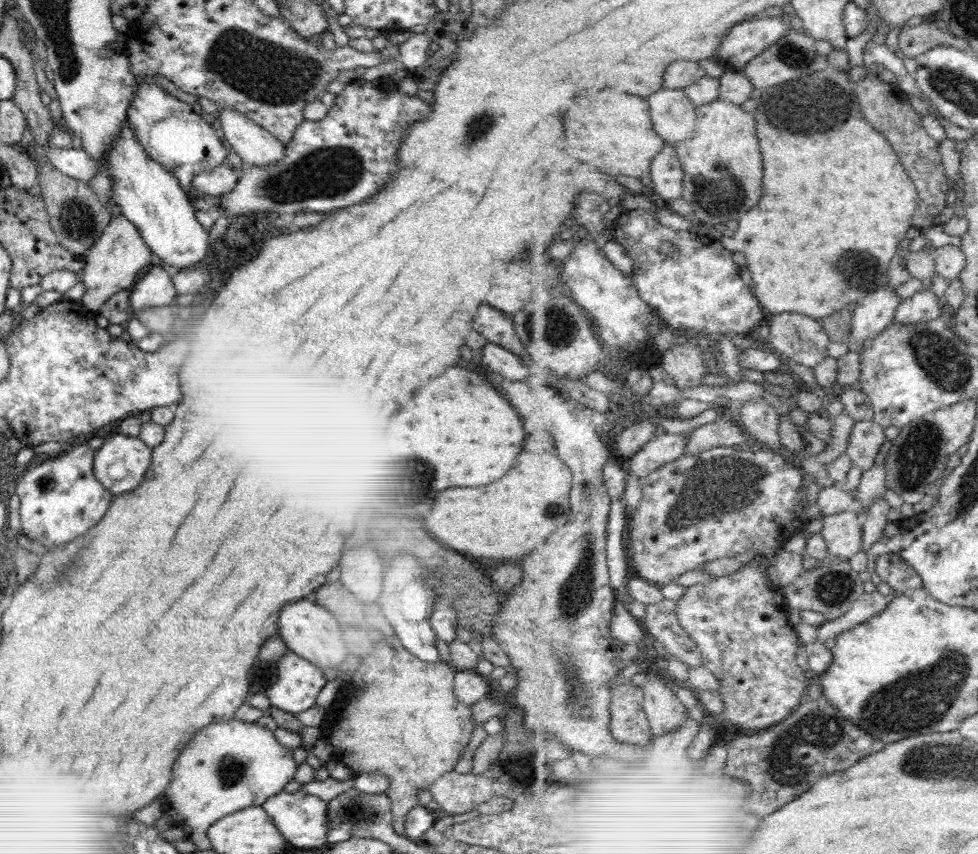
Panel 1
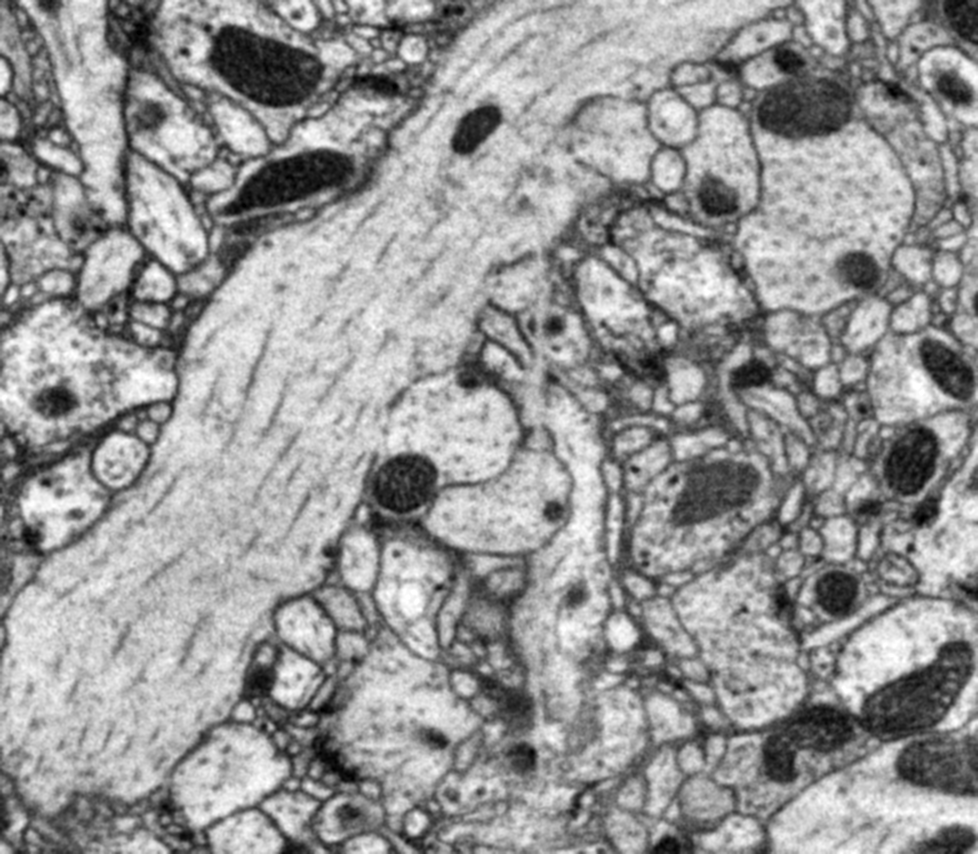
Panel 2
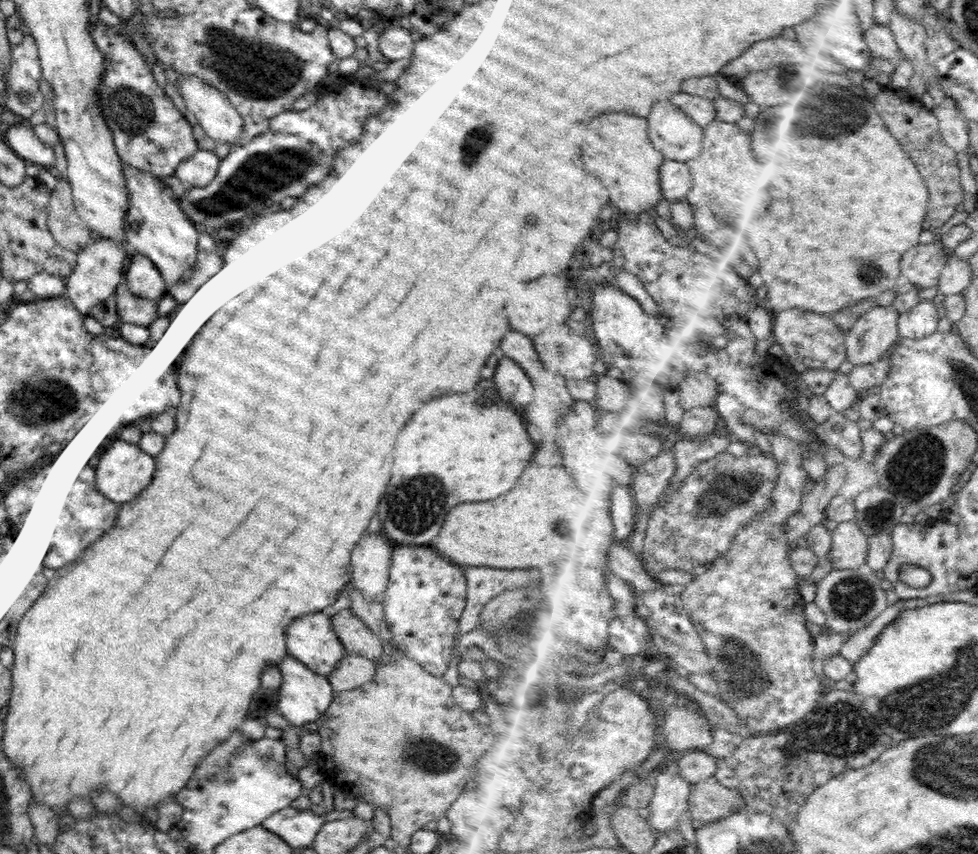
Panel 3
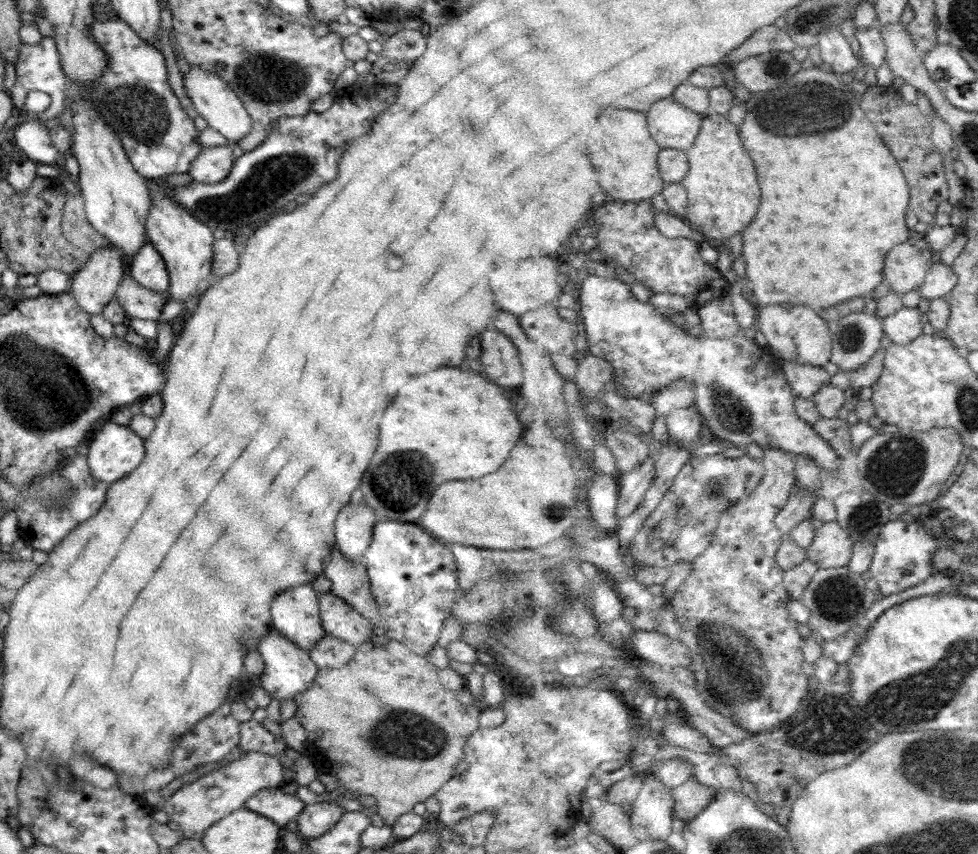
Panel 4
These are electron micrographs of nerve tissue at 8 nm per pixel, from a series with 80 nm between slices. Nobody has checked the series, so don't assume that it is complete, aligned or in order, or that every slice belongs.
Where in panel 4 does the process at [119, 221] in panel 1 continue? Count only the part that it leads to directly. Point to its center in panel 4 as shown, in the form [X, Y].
[93, 286]

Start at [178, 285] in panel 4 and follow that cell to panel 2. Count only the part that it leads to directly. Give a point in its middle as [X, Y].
[165, 224]

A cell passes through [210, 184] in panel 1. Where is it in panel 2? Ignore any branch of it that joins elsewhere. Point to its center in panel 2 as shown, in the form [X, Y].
[217, 177]

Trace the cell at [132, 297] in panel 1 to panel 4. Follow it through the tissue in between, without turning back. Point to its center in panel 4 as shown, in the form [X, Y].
[148, 270]

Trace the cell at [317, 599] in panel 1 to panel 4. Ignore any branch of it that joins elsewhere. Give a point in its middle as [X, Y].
[339, 620]

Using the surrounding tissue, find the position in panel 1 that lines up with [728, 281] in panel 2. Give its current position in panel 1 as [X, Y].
[728, 281]

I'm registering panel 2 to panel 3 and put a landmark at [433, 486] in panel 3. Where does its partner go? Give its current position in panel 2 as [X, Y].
[419, 464]

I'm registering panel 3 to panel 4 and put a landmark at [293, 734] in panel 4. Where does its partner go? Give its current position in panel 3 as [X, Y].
[304, 753]

